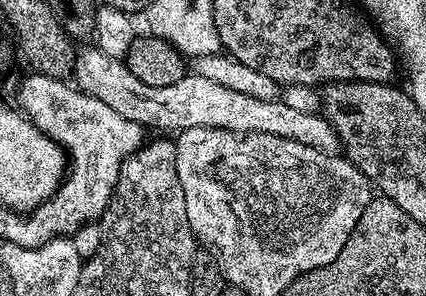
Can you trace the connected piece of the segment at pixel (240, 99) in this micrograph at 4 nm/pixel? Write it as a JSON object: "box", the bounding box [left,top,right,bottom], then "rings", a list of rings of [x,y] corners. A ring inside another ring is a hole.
{"box":[73,45,339,153],"rings":[[[86,45],[74,56],[73,78],[81,90],[92,97],[104,101],[111,109],[116,109],[120,117],[128,117],[128,121],[141,123],[148,129],[163,127],[166,131],[177,133],[189,127],[225,127],[227,131],[253,133],[259,131],[265,135],[279,135],[300,141],[304,145],[314,147],[318,151],[331,153],[339,150],[338,134],[332,124],[326,120],[325,114],[313,115],[310,111],[301,111],[290,103],[282,103],[278,99],[257,99],[248,93],[240,93],[236,89],[228,89],[224,85],[216,85],[216,81],[208,81],[208,77],[200,77],[188,73],[176,85],[144,85],[126,67],[125,62],[116,57],[108,57],[96,45]]]}

